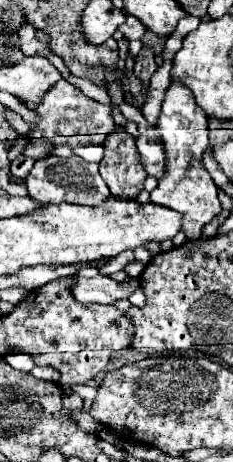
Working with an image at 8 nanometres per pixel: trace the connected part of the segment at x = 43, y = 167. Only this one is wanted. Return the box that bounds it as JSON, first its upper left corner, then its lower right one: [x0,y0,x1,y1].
[24,156,110,206]

